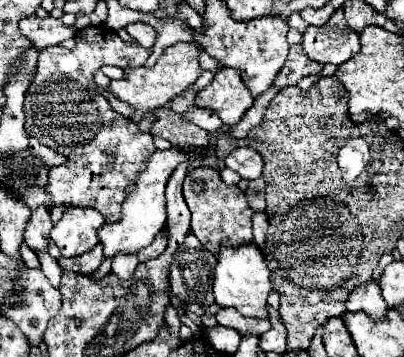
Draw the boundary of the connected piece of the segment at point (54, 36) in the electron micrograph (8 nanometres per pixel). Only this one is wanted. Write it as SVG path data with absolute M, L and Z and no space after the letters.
M54 17L22 19L20 21L20 31L38 49L44 49L44 47L50 47L50 45L60 45L62 41L72 39L78 33L76 27L66 27L66 25L62 25L60 19L54 19Z

